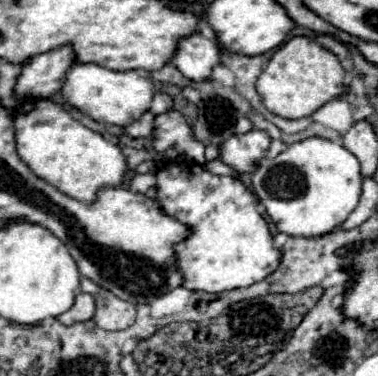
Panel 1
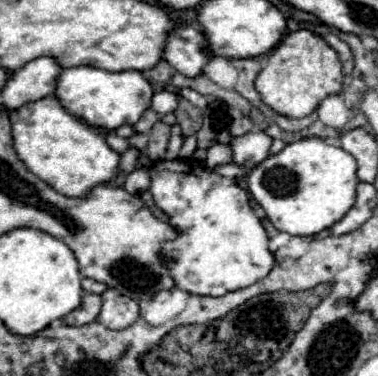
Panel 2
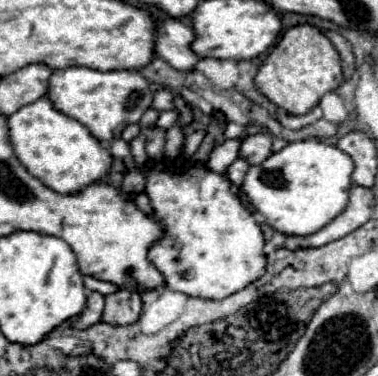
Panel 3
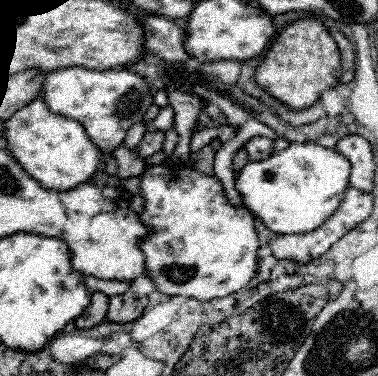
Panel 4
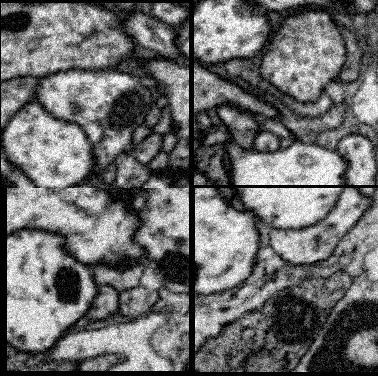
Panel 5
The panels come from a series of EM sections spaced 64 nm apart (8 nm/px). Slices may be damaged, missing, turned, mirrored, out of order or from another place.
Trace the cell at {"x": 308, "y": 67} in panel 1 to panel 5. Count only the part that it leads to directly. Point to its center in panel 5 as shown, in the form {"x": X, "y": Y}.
{"x": 306, "y": 54}

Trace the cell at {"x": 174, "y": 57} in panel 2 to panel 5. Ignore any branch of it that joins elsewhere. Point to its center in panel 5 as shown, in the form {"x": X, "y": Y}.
{"x": 149, "y": 32}

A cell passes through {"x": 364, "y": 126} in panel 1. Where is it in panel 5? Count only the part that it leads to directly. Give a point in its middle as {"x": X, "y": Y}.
{"x": 361, "y": 157}

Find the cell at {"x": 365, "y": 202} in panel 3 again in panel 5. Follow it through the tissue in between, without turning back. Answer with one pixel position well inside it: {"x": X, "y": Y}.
{"x": 312, "y": 245}

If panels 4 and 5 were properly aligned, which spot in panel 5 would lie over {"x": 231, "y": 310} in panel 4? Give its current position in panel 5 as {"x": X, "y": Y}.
{"x": 236, "y": 306}

